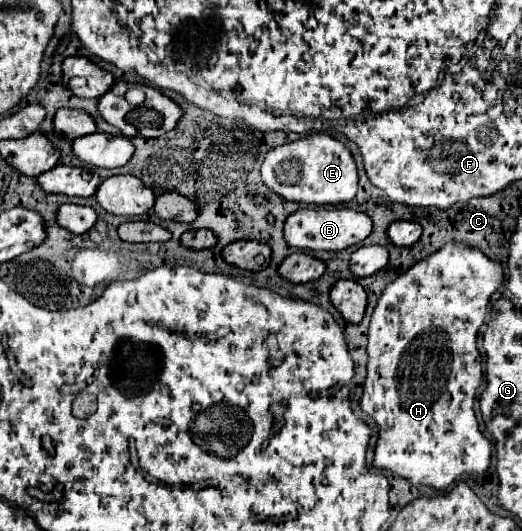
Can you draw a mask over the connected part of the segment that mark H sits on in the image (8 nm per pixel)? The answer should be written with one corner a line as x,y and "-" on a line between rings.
447,243
439,251
435,251
429,257
417,261
415,265
411,265
407,271
403,271
395,281
391,281
383,289
383,293
381,293
375,309
373,309
371,323
369,323
369,333
367,333
367,337
369,337
369,345
367,345
367,355
369,355
367,379
365,379
365,385
363,385
363,397
359,401
361,409
369,417
373,417
377,427
379,427
377,445
375,445
375,457
373,457
373,465
377,469
387,469
393,475
409,481
411,485
427,485
427,487
433,487
437,491
443,491
443,489
451,487
455,483
455,479
459,479
461,475
485,475
485,471
489,467
489,461
491,461
491,443
481,433
479,421
477,421
475,411
473,411
475,395
477,395
477,389
479,389
479,385
483,381
481,355
477,351
477,333
479,333
479,327
485,321
489,298
501,283
503,283
503,267
501,267
501,263
493,261
491,257
487,257
479,247
469,247
465,243

